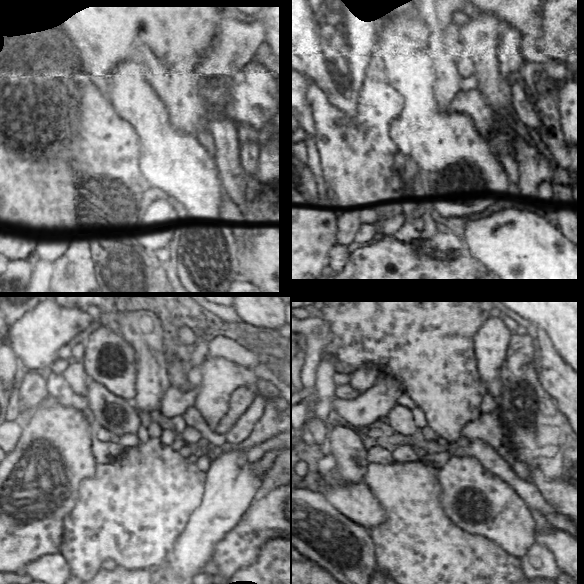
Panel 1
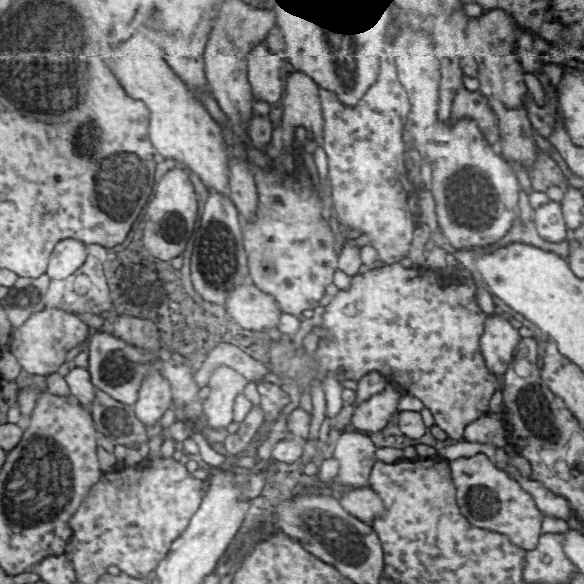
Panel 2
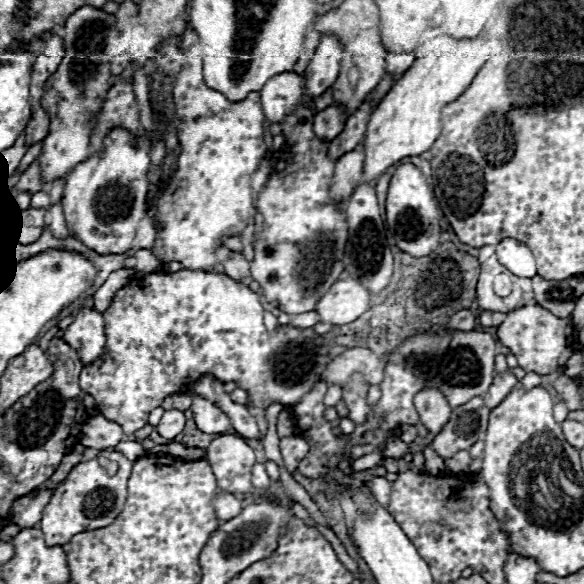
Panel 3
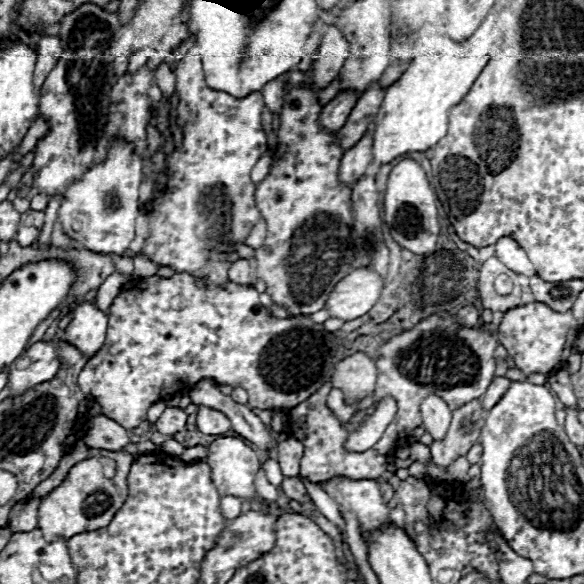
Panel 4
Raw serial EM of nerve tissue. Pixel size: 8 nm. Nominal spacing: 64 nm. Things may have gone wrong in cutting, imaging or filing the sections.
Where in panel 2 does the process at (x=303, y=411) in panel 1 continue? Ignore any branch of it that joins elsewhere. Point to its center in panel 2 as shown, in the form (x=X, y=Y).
(x=299, y=420)

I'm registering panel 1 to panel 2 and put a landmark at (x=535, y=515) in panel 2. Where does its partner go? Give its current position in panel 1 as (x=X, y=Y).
(x=527, y=520)

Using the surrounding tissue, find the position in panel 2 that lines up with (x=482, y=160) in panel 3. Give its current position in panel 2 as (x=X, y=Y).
(x=101, y=160)

